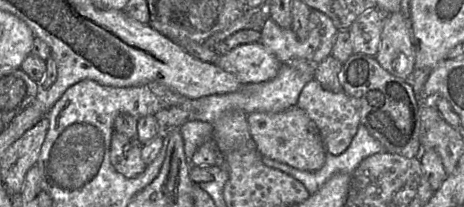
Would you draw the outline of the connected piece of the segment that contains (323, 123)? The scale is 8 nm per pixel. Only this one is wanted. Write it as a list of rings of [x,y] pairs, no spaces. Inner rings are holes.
[[[315,78],[304,86],[296,105],[316,124],[326,152],[333,155],[346,150],[361,124],[359,112],[349,97],[343,91],[332,92],[323,88]]]

